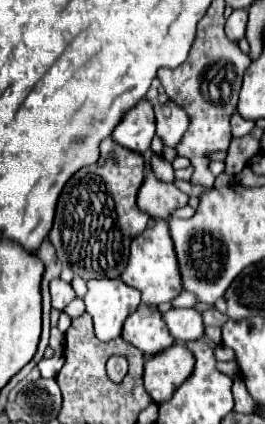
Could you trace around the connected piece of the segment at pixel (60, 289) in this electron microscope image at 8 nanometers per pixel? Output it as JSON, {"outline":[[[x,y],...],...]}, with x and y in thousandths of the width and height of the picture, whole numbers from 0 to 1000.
{"outline":[[[200,658],[185,667],[185,686],[192,686],[192,719],[223,733],[238,733],[245,719],[260,719],[283,705],[275,677],[230,658]]]}

